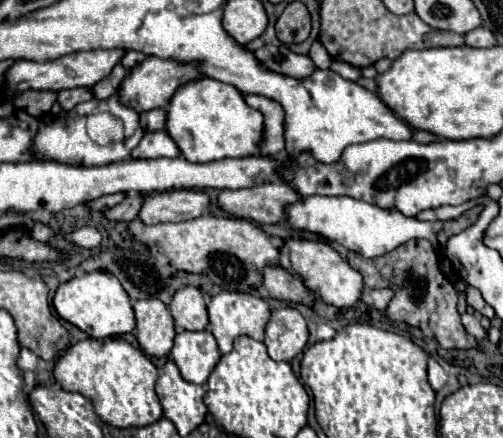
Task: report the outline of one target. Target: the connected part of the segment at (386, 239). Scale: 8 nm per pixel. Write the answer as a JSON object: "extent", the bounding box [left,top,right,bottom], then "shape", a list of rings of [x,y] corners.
{"extent":[286,196,482,258],"shape":[[[308,196],[296,204],[290,204],[286,208],[286,216],[288,216],[288,222],[294,224],[294,228],[322,234],[324,238],[336,240],[338,244],[346,246],[348,250],[352,250],[364,258],[376,258],[376,256],[388,254],[412,238],[426,238],[438,250],[440,258],[446,258],[446,242],[454,234],[460,234],[462,230],[466,230],[470,224],[476,222],[478,208],[482,208],[482,206],[474,206],[472,210],[466,210],[456,220],[420,222],[418,218],[408,218],[398,210],[380,208],[376,204],[354,200],[350,196]]]}

